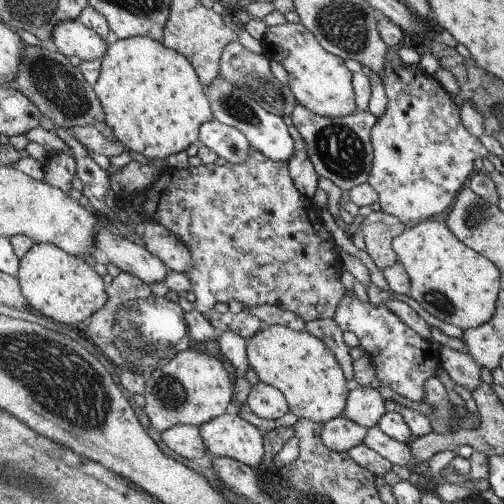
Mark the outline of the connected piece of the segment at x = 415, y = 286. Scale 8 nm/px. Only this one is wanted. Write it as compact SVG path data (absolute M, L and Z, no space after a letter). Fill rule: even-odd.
M436 217L420 221L416 226L407 228L400 236L394 238L391 245L397 254L397 262L407 270L411 282L408 295L414 298L428 314L432 314L434 318L446 324L458 326L463 331L476 328L492 318L500 289L502 289L502 272L483 254L460 242L443 218Z

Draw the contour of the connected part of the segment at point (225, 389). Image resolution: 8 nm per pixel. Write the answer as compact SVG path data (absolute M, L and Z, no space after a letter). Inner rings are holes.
M190 348L176 353L164 368L156 369L152 374L147 375L144 398L146 404L143 408L146 410L150 424L157 431L163 432L174 428L176 425L200 426L222 416L226 412L226 408L232 400L232 382L230 382L230 376L228 376L228 372L226 372L226 368L220 360L206 353L200 354Z

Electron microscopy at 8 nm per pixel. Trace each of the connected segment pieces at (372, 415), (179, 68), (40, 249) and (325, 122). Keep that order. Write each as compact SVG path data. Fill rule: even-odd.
M356 386L352 389L344 416L364 428L372 429L387 412L385 403L377 388Z
M140 35L117 39L108 46L101 58L101 69L94 86L105 112L102 124L114 130L126 150L142 153L153 162L165 163L170 154L187 150L196 142L200 128L213 119L210 99L198 77L198 72L188 58L161 41Z
M34 243L19 259L16 278L21 291L29 300L30 309L37 314L50 316L60 324L80 324L98 313L107 304L106 300L109 300L100 274L96 274L82 257L68 254L50 243Z
M299 104L290 116L318 176L332 180L344 194L367 182L373 165L371 130L377 119L370 111L357 108L354 113L343 117L323 117Z

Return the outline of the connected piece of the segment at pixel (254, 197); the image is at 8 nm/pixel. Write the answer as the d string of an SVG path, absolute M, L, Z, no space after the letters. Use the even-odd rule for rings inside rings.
M250 152L241 163L226 163L218 166L215 163L198 167L188 167L186 169L166 168L155 180L156 190L160 191L158 198L158 208L154 214L154 198L146 198L146 202L141 204L141 210L144 212L146 219L156 220L164 228L176 235L187 247L191 254L191 267L186 272L187 277L192 284L192 291L196 296L194 308L200 311L204 316L212 310L216 302L229 302L237 300L242 302L245 308L252 309L260 305L274 305L280 308L288 309L300 315L305 322L315 321L316 319L334 319L335 313L338 312L338 304L343 300L344 286L340 284L338 270L340 270L340 260L336 264L336 254L326 252L326 240L330 240L328 230L324 228L322 220L318 218L317 208L312 206L312 202L306 198L301 191L296 190L294 179L291 177L290 167L287 162L273 161L271 158L262 156L259 152ZM286 244L294 244L294 248L286 250Z

